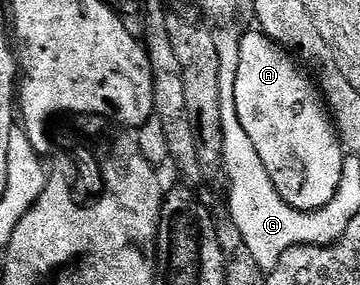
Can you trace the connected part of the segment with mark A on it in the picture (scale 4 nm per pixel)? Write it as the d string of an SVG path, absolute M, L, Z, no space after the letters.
M247 30L240 41L236 113L255 143L271 181L295 210L321 212L333 204L343 172L344 148L314 83L265 31Z

